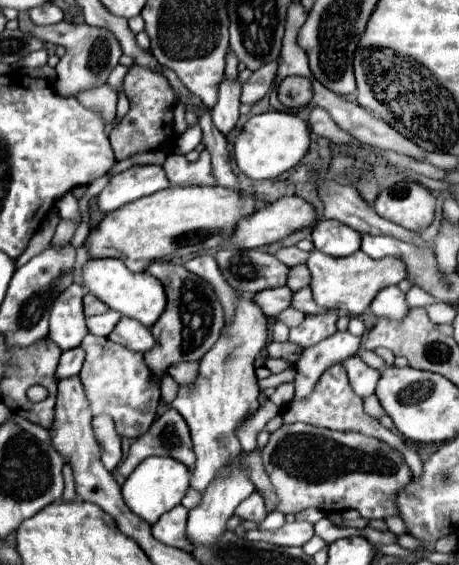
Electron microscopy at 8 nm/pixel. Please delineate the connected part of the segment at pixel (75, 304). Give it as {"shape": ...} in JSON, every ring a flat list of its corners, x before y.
{"shape":[[71,284,53,302,51,318,49,318,51,324,49,338,61,350,77,348,89,332,83,316,83,304,81,304,83,296,85,296,85,288,79,284]]}

